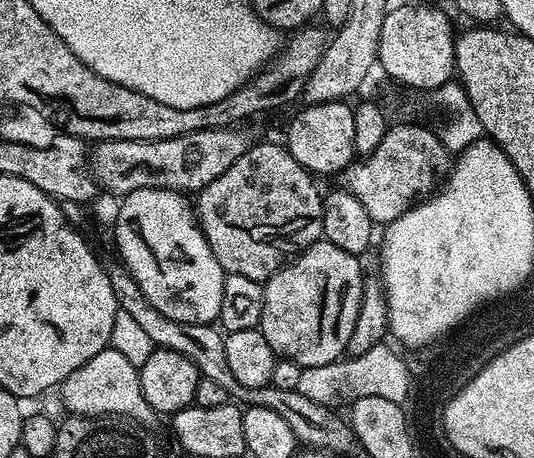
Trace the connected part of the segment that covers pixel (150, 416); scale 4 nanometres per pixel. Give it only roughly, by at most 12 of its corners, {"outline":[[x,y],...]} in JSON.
{"outline":[[102,348],[63,380],[76,416],[157,413],[138,367]]}

